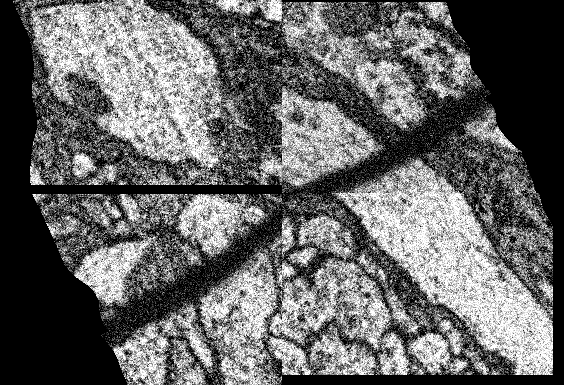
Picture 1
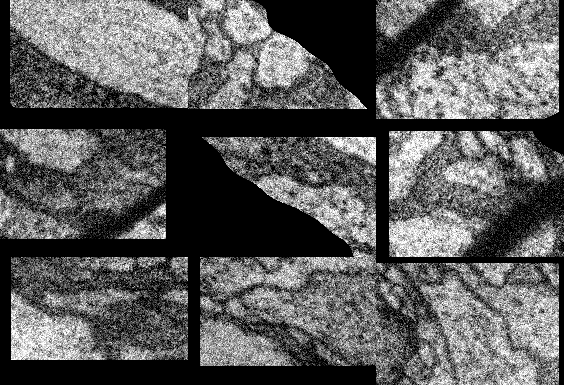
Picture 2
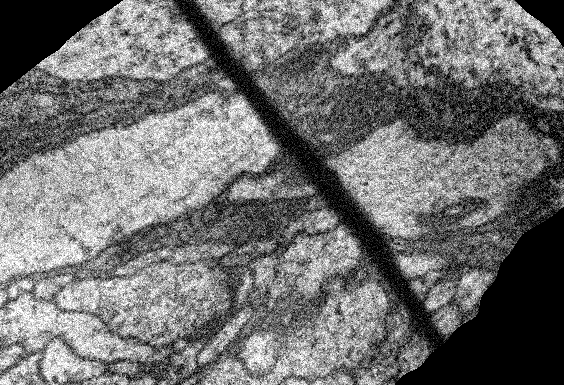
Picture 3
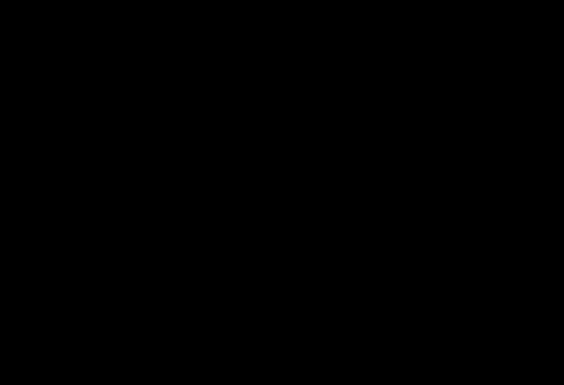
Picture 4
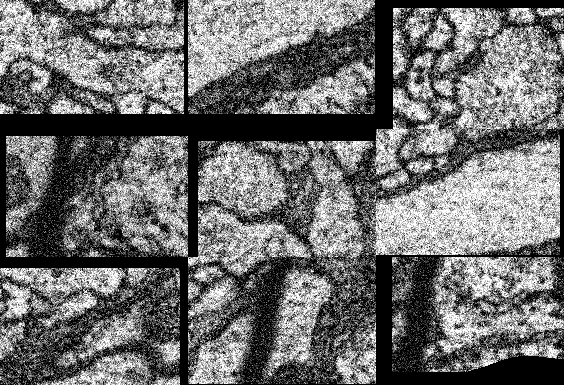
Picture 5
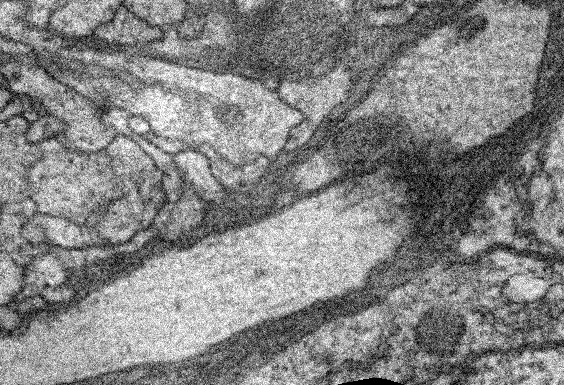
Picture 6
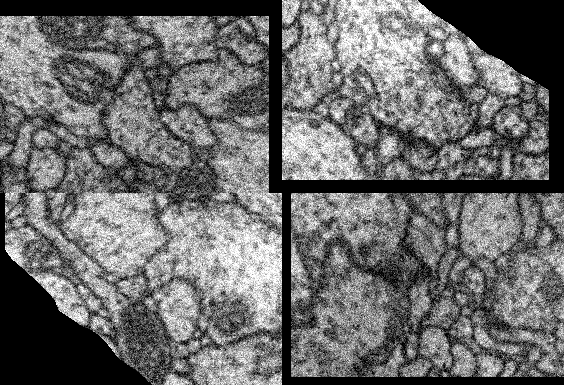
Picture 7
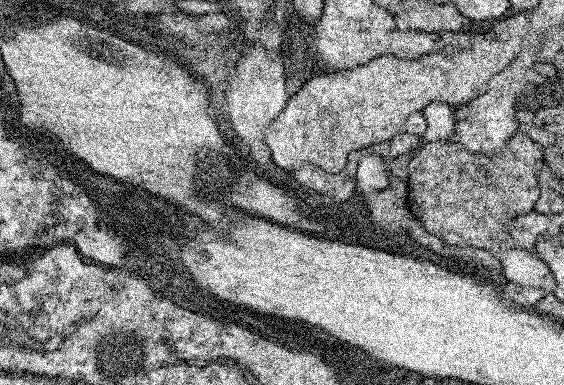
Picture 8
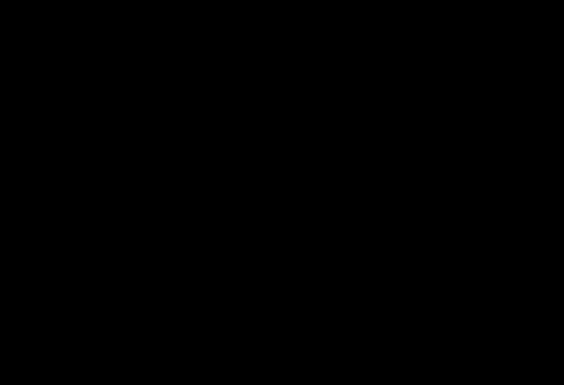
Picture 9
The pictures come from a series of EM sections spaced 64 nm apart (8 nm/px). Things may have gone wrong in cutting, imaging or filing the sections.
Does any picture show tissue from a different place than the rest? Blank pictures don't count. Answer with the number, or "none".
7

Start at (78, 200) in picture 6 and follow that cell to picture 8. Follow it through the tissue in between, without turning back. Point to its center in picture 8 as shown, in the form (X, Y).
(516, 171)

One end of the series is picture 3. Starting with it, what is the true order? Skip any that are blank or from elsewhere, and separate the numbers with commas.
3, 2, 5, 8, 1, 6

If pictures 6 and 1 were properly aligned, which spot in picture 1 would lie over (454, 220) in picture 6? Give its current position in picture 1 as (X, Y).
(256, 31)

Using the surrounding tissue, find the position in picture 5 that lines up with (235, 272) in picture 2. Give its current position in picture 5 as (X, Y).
(383, 137)

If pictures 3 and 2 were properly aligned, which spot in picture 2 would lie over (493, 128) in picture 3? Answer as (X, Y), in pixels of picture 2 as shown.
(478, 3)

